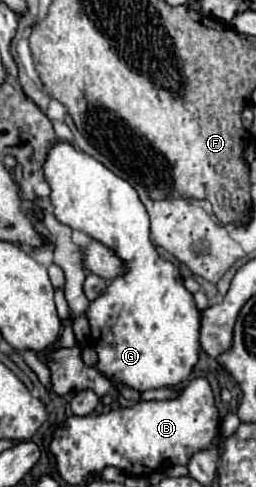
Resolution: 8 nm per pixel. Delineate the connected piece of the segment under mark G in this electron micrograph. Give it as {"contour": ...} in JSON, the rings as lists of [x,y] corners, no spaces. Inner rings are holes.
{"contour":[[[58,142],[46,162],[44,162],[46,180],[52,188],[52,202],[54,202],[54,216],[60,224],[66,224],[74,230],[96,238],[110,250],[114,250],[124,264],[124,274],[114,278],[102,294],[90,302],[86,310],[86,318],[90,322],[90,340],[98,354],[96,370],[106,376],[112,384],[130,386],[138,392],[156,390],[156,388],[174,388],[188,380],[192,368],[200,360],[200,320],[202,314],[196,308],[192,292],[186,290],[182,282],[182,274],[178,266],[164,260],[154,242],[150,240],[150,222],[144,204],[138,198],[138,192],[114,172],[110,172],[104,164],[94,160],[92,156],[76,150],[68,142]]]}

